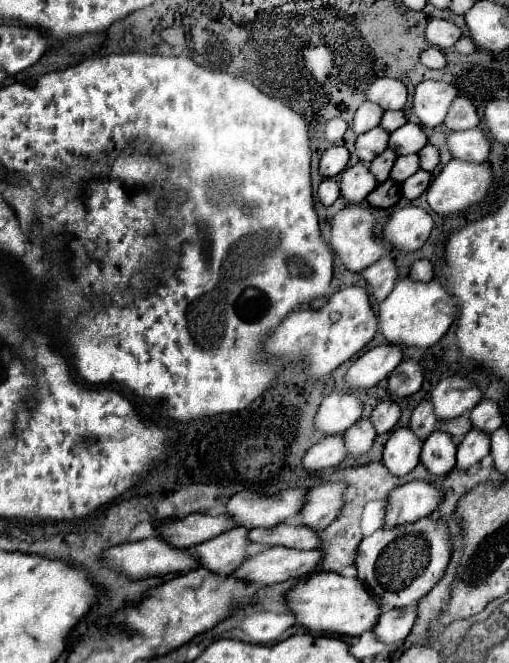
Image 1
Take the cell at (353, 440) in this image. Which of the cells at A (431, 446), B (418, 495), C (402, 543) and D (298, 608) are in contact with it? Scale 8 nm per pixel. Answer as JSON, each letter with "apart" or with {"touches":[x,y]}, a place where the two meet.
{"A":"apart","B":"apart","C":"apart","D":"apart"}

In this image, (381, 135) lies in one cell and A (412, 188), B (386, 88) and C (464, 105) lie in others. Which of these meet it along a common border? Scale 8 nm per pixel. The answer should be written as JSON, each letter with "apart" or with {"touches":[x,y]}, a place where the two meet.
{"A":"apart","B":"apart","C":"apart"}

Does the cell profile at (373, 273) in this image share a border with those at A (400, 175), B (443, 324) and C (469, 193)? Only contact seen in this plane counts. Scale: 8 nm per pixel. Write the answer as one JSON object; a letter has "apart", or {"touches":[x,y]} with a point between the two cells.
{"A":"apart","B":{"touches":[389,292]},"C":"apart"}

